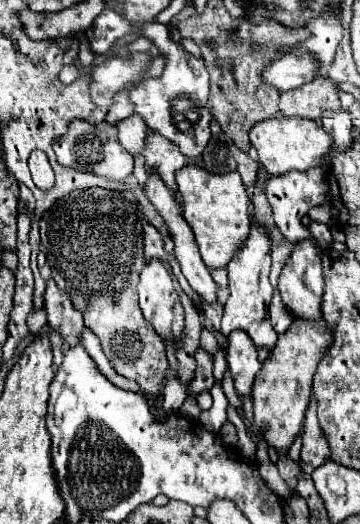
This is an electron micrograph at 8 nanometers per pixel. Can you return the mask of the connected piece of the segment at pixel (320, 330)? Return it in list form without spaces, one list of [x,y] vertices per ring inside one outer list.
[[[323,320],[317,322],[297,322],[289,326],[285,334],[279,336],[275,348],[269,358],[263,362],[263,368],[255,376],[253,384],[253,414],[255,414],[255,430],[265,438],[265,442],[275,448],[281,456],[287,456],[291,444],[301,432],[303,416],[311,396],[311,382],[315,368],[329,346],[331,334],[329,326]]]

